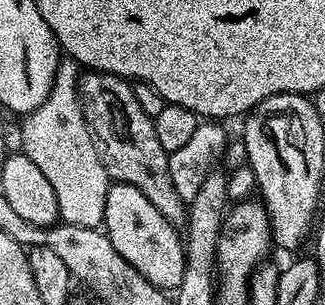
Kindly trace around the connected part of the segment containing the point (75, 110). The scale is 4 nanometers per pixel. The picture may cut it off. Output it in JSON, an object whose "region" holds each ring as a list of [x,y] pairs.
{"region":[[[69,57],[63,58],[44,105],[21,120],[22,151],[52,184],[61,222],[101,228],[112,180],[100,161],[98,145],[82,112],[82,101],[78,98],[79,82],[79,64]]]}

